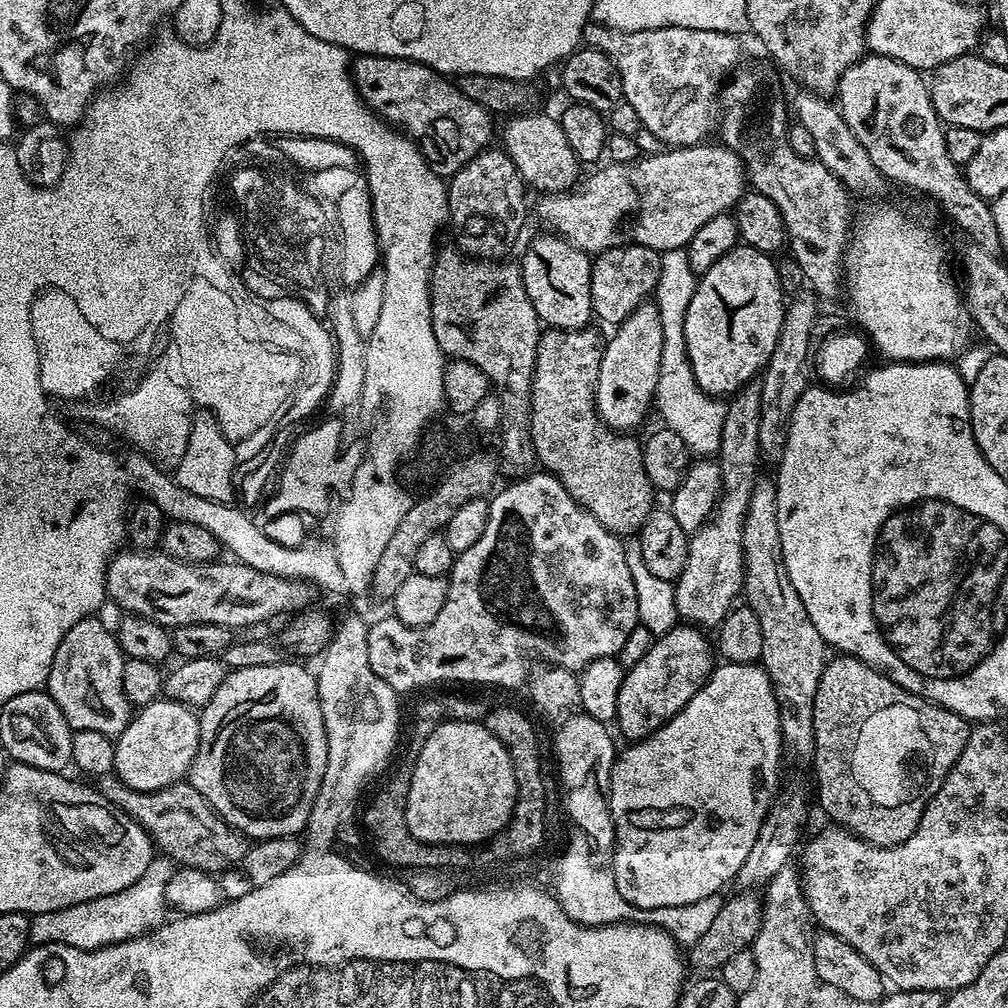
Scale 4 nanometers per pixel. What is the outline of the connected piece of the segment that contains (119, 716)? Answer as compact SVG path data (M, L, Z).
M87 616L62 638L54 654L46 691L65 715L73 730L98 730L98 734L117 737L126 730L134 715L134 706L122 690L122 670L126 657L118 646L115 631L96 616Z

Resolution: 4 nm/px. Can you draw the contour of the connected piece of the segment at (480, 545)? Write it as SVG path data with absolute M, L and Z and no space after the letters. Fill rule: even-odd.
M534 470L529 476L522 476L508 482L508 485L488 500L488 521L486 522L486 530L482 530L482 538L478 538L478 542L474 542L474 546L470 546L470 550L459 553L454 562L450 575L447 577L448 593L446 594L446 606L442 606L442 610L438 613L438 618L434 618L434 622L430 622L430 626L422 626L421 628L411 628L406 626L406 622L402 622L395 614L387 614L381 620L372 620L368 625L368 643L367 653L369 654L369 664L374 670L374 674L378 674L382 681L386 682L395 690L396 693L405 694L411 688L424 688L427 684L440 684L443 680L457 680L460 684L497 684L500 688L508 688L512 684L512 660L516 660L520 656L520 652L525 652L528 656L541 656L539 659L545 664L554 664L557 668L565 668L571 672L579 673L580 669L585 668L590 662L594 662L594 658L606 658L607 656L619 657L622 646L626 643L626 638L630 638L630 630L634 630L640 624L638 614L637 591L634 590L633 577L629 571L629 565L626 562L626 545L625 541L616 533L606 530L606 526L602 526L602 522L598 522L598 518L594 518L594 514L590 514L586 509L573 498L562 481L557 476L552 475L547 470Z

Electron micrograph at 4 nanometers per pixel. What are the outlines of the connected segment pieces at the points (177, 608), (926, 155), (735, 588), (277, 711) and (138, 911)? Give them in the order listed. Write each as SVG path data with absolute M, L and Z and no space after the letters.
M160 550L117 551L108 563L107 599L112 600L125 613L153 620L156 624L175 626L177 624L201 624L210 622L233 630L272 620L282 612L295 613L309 607L317 589L307 580L294 580L290 576L275 576L262 570L254 570L243 562L213 562L210 564L187 564Z
M868 54L861 57L850 67L839 80L836 91L836 102L843 114L844 121L854 131L854 136L874 162L876 171L886 180L894 180L914 190L918 190L934 198L945 214L966 232L971 243L994 257L1001 257L1004 249L1001 246L1001 235L994 220L989 201L981 199L969 186L967 177L961 167L953 162L946 151L944 126L934 110L931 89L927 81L921 77L921 71L891 59L889 56Z
M749 381L733 393L729 401L718 453L722 480L720 499L707 522L697 532L691 533L686 566L674 582L677 617L704 630L720 627L737 603L736 596L738 600L744 586L742 526L758 474L755 472L758 458L762 456L759 446L761 392L759 381Z
M281 662L274 666L250 666L229 671L214 698L199 709L200 745L194 754L187 779L206 798L209 806L241 836L253 841L273 840L279 836L303 833L311 808L292 808L292 812L272 812L272 804L284 800L284 776L288 776L288 800L292 800L292 780L300 780L300 800L314 802L326 774L327 734L319 706L316 676L300 664Z
M153 858L146 874L142 874L138 882L126 886L126 890L106 894L102 898L78 902L62 910L35 913L28 925L31 943L33 945L65 944L82 950L94 950L111 944L121 944L136 936L145 935L153 928L159 928L166 920L165 894L173 871L174 864L171 859Z

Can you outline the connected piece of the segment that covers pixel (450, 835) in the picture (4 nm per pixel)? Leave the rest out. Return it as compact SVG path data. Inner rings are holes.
M446 720L426 738L408 782L406 826L424 844L472 846L491 841L508 824L516 805L510 754L483 723Z

